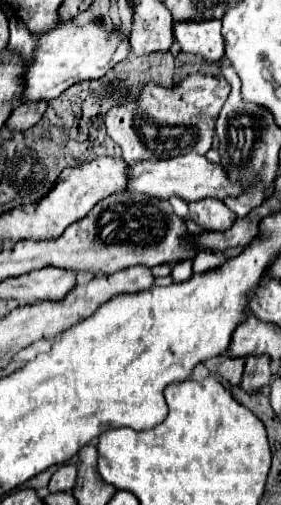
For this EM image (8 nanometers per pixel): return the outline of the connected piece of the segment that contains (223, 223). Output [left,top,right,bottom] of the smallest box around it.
[189,199,235,231]

